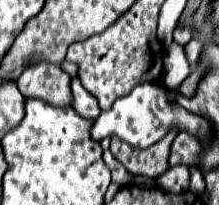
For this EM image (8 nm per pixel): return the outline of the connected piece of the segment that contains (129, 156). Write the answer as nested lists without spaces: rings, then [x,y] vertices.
[[[170,131],[162,141],[146,149],[132,149],[124,141],[118,141],[116,137],[112,137],[110,151],[130,173],[160,177],[168,169],[166,161],[168,161],[168,153],[174,137],[176,137],[176,131]]]

